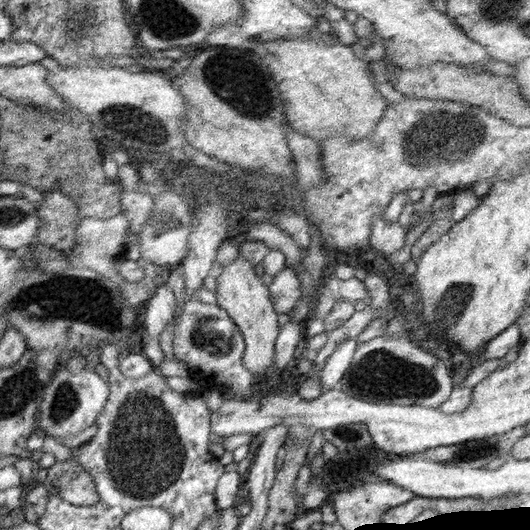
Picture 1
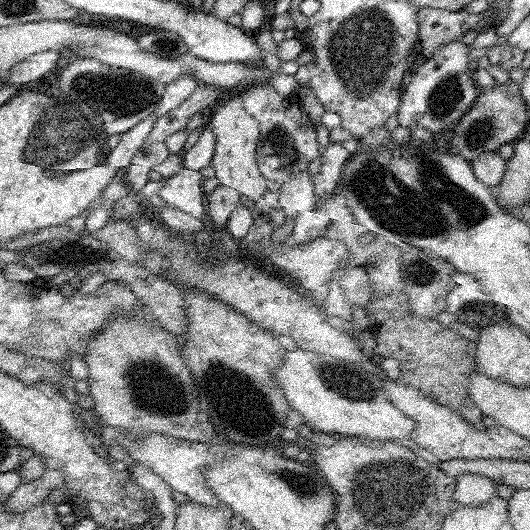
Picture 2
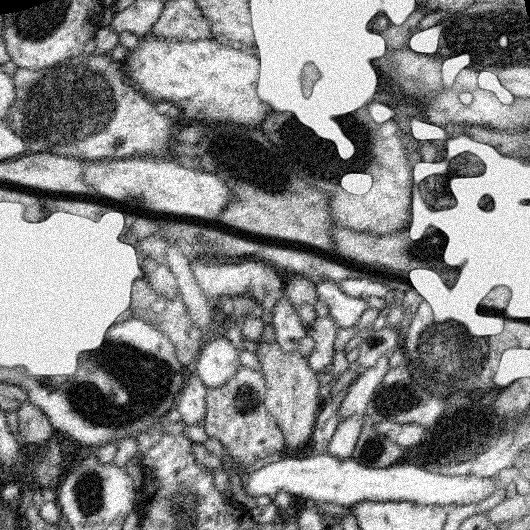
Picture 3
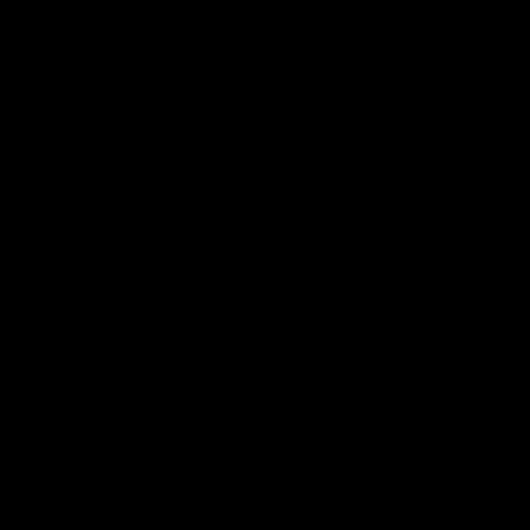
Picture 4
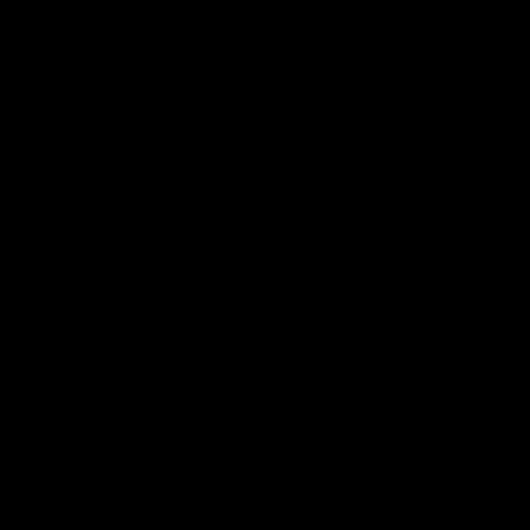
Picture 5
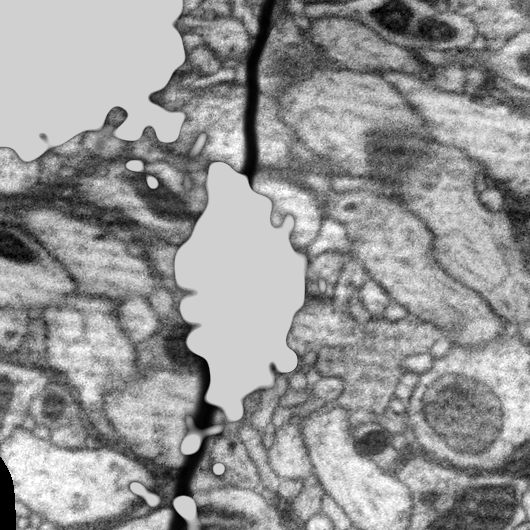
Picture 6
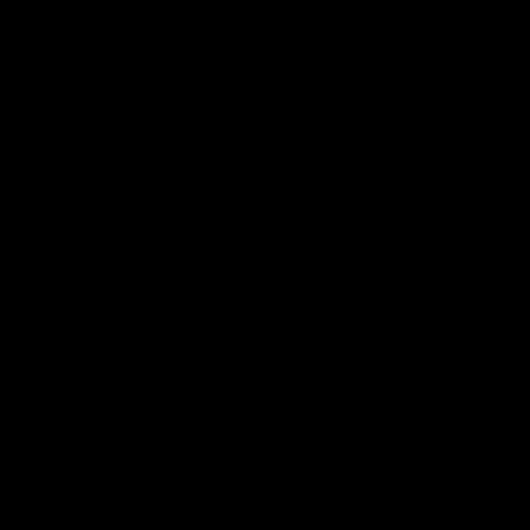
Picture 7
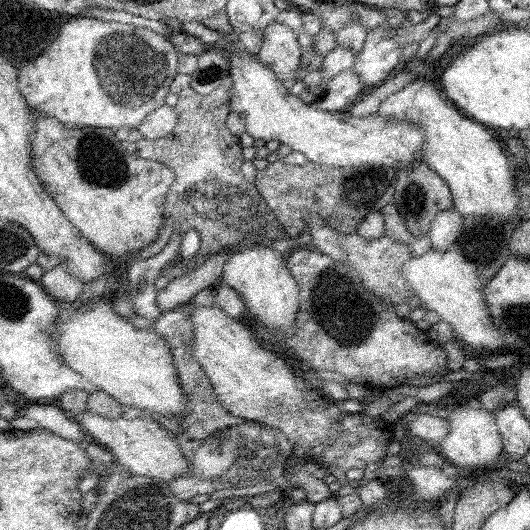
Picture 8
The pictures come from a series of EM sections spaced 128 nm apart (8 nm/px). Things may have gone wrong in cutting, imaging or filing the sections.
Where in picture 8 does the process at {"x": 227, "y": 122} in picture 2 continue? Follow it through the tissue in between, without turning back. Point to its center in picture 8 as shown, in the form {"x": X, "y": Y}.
{"x": 281, "y": 52}

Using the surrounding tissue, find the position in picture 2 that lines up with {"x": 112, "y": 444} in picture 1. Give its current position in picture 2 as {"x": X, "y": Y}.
{"x": 394, "y": 65}

